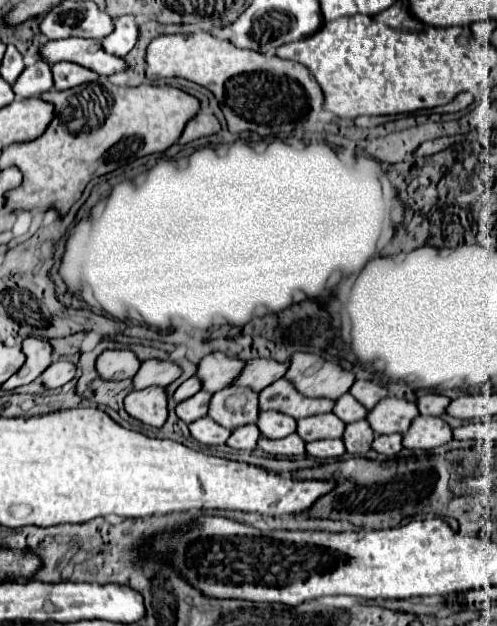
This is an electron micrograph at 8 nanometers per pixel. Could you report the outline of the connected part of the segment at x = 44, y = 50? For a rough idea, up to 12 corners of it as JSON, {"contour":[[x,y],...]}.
{"contour":[[58,39],[40,47],[42,61],[70,61],[98,75],[126,63],[94,39]]}

